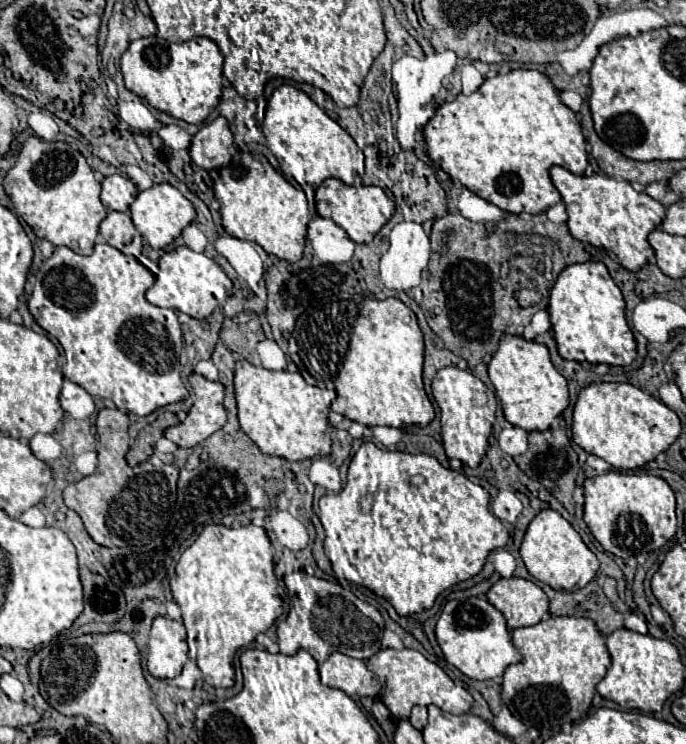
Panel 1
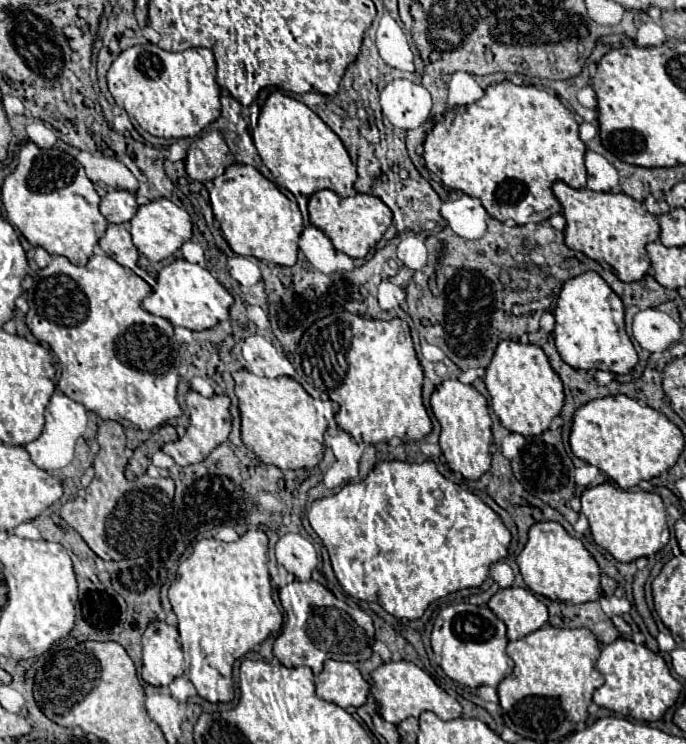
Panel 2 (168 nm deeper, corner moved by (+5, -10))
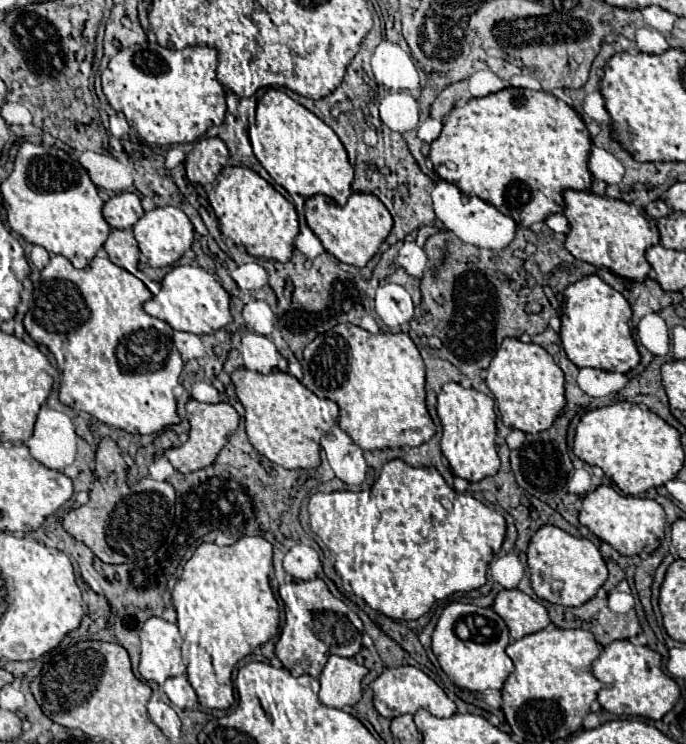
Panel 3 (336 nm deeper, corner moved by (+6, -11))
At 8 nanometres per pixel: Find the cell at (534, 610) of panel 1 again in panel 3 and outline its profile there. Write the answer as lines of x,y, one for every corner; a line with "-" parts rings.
502,589
492,607
506,621
512,639
522,639
550,625
546,607
518,589

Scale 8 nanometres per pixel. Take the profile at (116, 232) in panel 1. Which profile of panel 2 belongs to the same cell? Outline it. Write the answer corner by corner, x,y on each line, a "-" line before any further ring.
109,224
105,236
99,240
99,246
101,246
103,252
105,252
107,256
111,256
115,262
119,262
121,266
131,268
135,274
139,274
139,276
145,278
147,282
153,282
153,278
137,266
139,252
137,252
135,244
131,242
129,230
127,230
123,224

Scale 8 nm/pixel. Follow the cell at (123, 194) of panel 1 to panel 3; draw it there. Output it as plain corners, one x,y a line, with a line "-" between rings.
118,193
104,203
102,213
110,227
128,229
144,215
144,209
136,193

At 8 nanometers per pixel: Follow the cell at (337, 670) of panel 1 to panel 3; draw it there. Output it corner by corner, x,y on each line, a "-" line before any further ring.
330,655
320,673
320,701
328,707
342,709
356,705
362,699
362,677
368,673
366,667
354,659

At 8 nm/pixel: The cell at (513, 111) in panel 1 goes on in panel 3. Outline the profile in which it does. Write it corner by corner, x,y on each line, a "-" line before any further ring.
506,87
486,97
470,99
446,115
442,133
430,147
430,161
440,179
456,185
466,195
486,199
486,203
498,207
498,211
510,215
522,227
544,221
548,215
562,213
564,189
588,191
592,185
592,175
588,171
592,147
590,133
572,107
546,91

